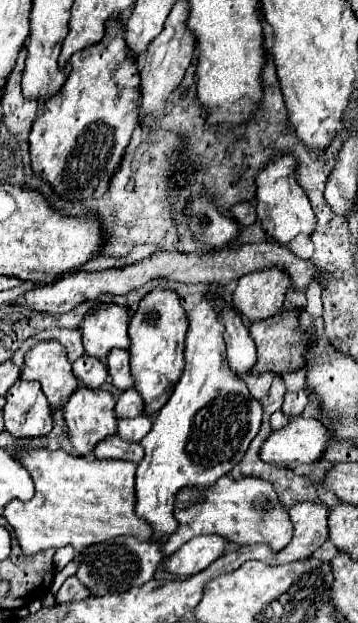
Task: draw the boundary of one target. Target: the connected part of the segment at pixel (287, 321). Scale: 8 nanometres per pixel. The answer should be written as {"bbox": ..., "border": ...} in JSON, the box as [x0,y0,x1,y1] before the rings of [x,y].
{"bbox":[249,310,305,374],"border":[[[297,310],[291,312],[279,312],[273,318],[255,322],[249,328],[249,334],[253,342],[257,344],[257,362],[251,368],[251,374],[263,374],[263,372],[273,372],[273,374],[287,374],[287,372],[297,372],[305,366],[305,336],[297,332]]]}

